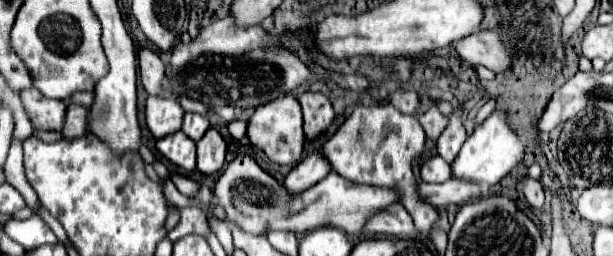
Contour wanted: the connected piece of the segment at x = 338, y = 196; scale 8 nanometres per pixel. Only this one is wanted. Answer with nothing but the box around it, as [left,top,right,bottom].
[216,156,398,234]

